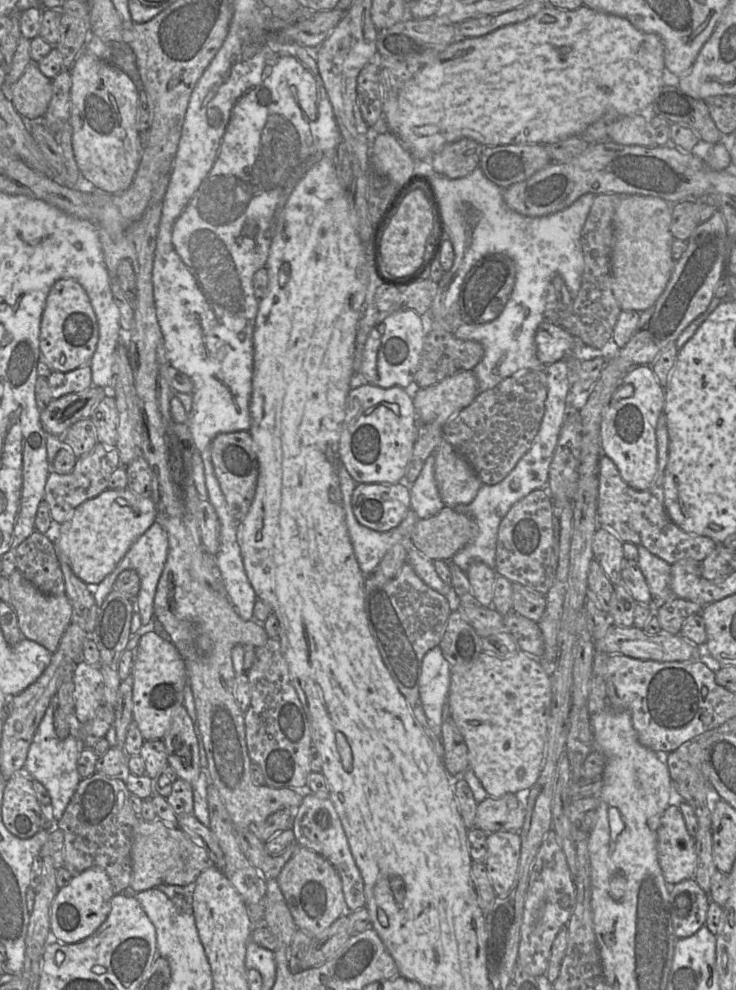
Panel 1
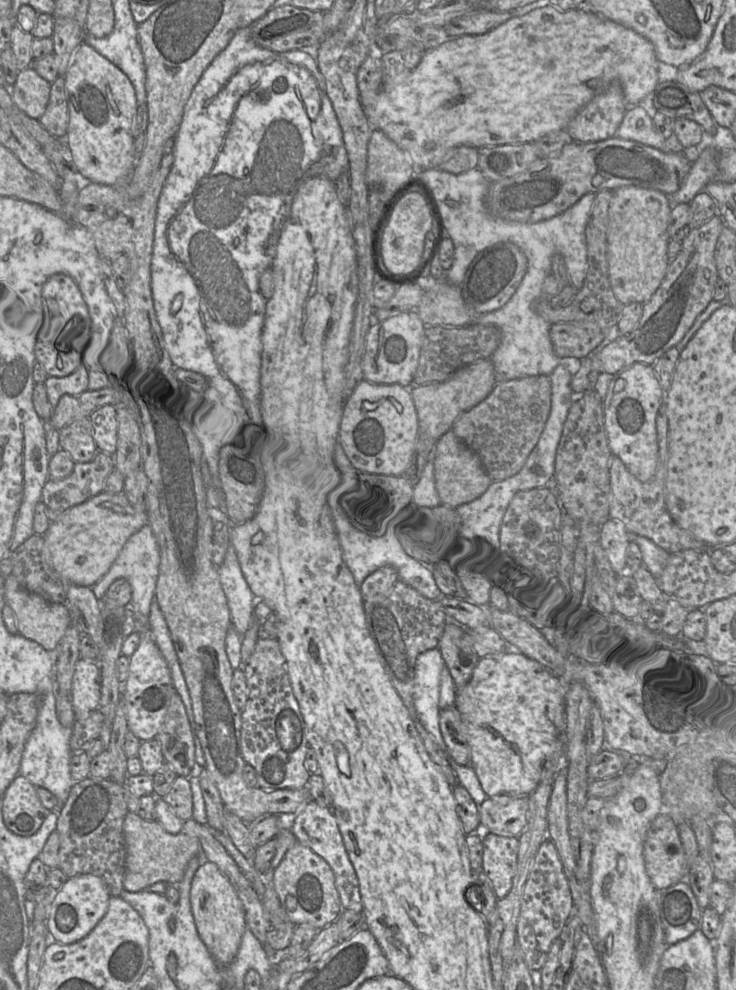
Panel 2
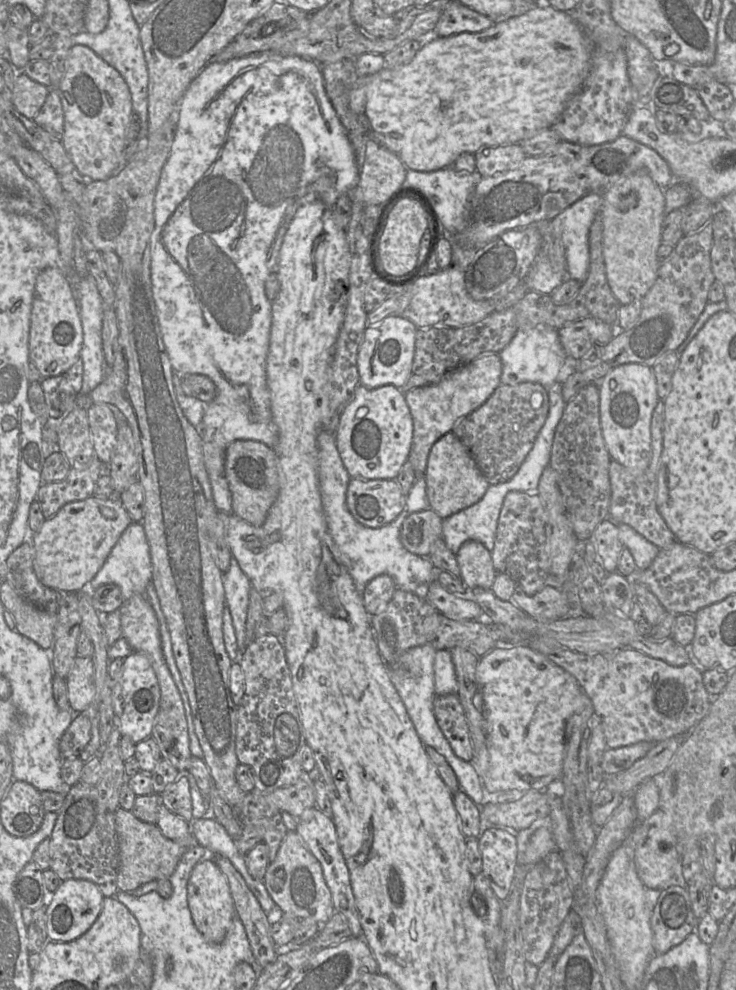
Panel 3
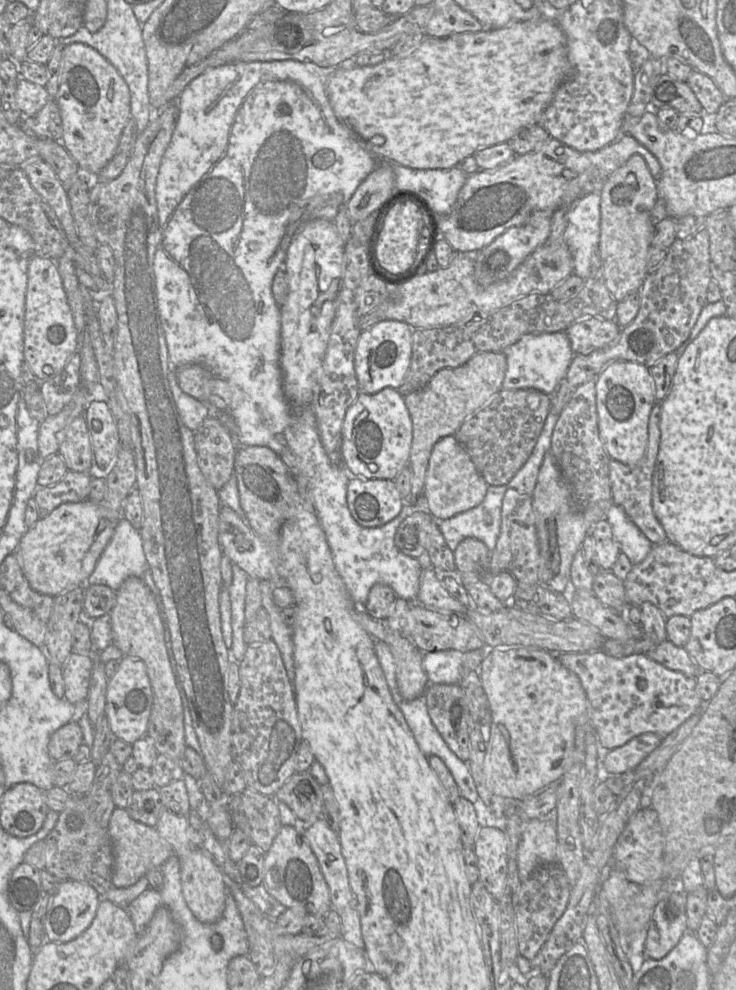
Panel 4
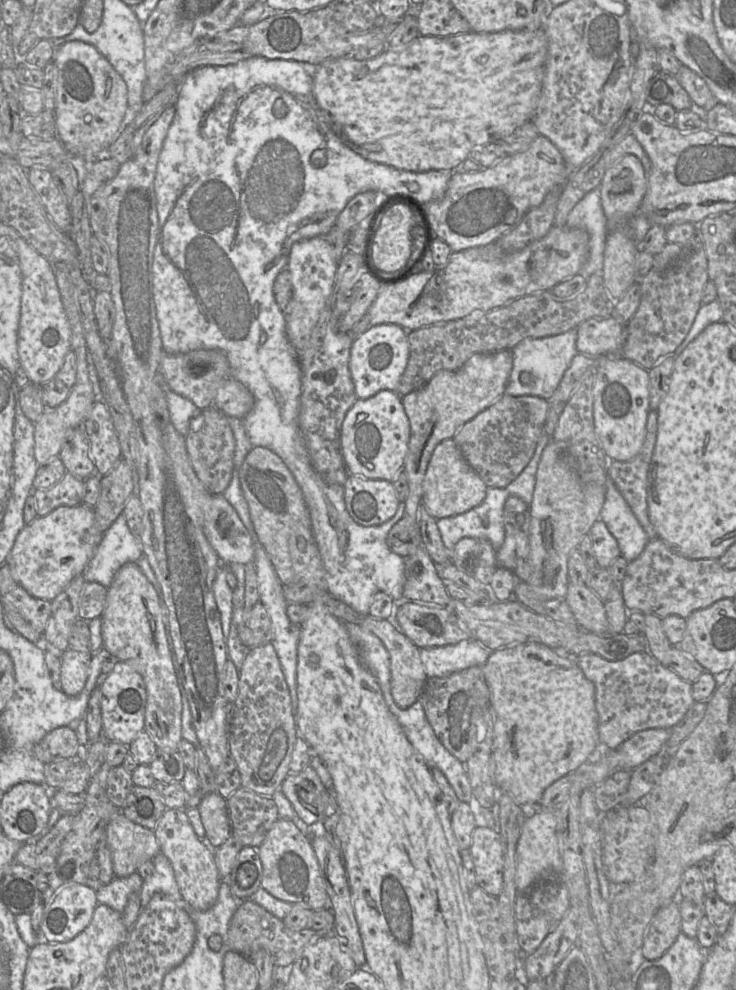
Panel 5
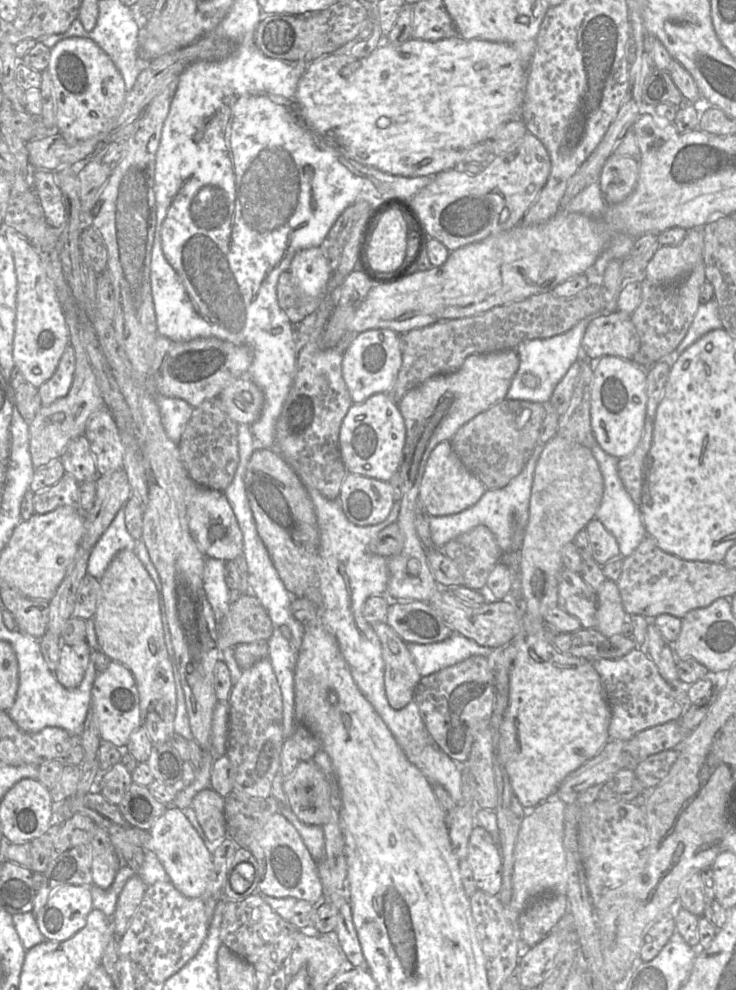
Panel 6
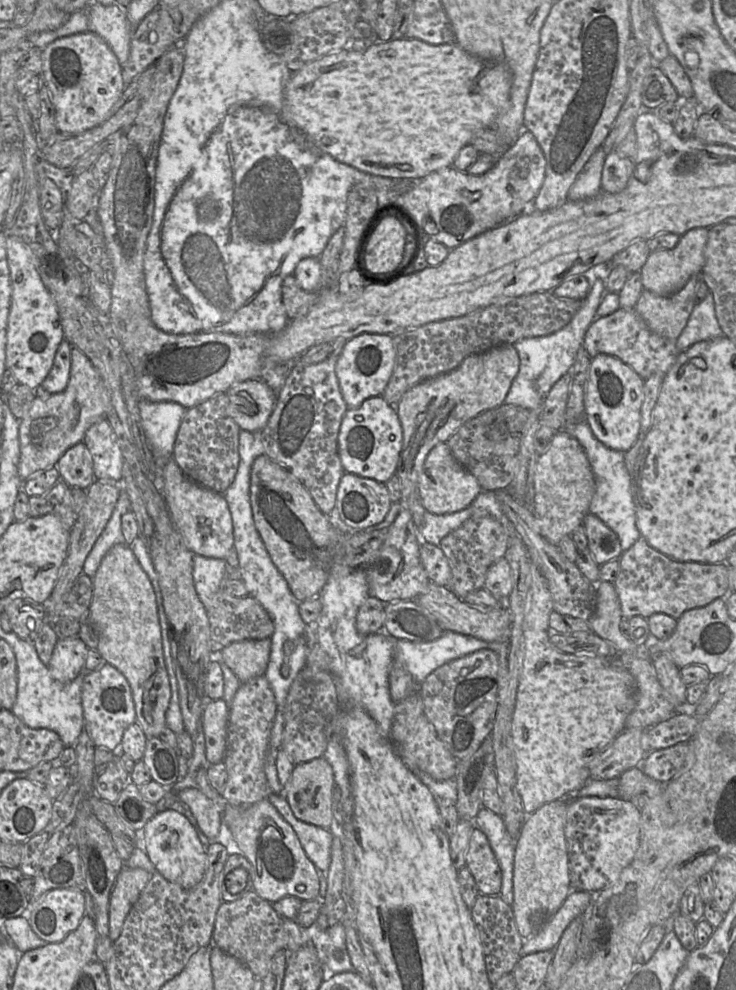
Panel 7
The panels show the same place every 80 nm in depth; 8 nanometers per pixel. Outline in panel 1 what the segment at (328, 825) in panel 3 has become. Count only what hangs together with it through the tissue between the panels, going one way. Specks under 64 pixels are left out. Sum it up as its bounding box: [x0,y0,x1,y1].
[292,790,366,913]

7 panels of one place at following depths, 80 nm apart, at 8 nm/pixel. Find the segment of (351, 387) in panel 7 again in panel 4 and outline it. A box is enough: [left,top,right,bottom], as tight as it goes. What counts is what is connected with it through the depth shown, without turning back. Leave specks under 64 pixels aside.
[354,320,413,394]

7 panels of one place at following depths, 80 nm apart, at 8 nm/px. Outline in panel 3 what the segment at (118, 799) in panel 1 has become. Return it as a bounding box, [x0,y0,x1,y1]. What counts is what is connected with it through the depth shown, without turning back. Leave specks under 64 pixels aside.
[50,782,120,897]

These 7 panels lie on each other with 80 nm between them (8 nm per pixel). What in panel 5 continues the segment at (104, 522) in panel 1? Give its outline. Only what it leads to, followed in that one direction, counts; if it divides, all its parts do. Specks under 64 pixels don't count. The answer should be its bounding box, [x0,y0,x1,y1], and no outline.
[6,503,103,601]

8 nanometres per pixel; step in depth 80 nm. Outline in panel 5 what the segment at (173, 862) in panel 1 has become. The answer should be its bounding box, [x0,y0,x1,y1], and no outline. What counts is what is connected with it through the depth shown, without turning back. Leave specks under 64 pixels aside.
[106,811,161,878]

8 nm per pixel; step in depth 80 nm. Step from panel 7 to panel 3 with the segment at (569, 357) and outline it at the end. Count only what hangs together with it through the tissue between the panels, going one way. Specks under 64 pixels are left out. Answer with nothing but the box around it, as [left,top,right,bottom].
[499,326,574,388]

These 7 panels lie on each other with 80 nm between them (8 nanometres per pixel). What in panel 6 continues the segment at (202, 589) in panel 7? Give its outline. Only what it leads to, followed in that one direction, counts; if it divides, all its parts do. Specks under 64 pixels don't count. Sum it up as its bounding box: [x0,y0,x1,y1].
[203,558,231,623]

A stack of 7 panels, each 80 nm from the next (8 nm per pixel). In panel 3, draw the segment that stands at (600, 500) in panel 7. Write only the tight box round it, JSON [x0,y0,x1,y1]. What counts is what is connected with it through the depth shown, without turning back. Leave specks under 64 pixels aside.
[619,524,660,570]

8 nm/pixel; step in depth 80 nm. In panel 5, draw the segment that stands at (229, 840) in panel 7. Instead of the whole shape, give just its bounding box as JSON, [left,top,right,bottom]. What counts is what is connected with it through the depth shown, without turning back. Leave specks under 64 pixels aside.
[197,792,231,847]

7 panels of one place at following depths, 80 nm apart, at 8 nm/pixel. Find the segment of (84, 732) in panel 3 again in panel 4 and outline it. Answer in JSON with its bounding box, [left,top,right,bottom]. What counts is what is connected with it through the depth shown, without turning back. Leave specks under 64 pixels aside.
[48,722,83,760]

